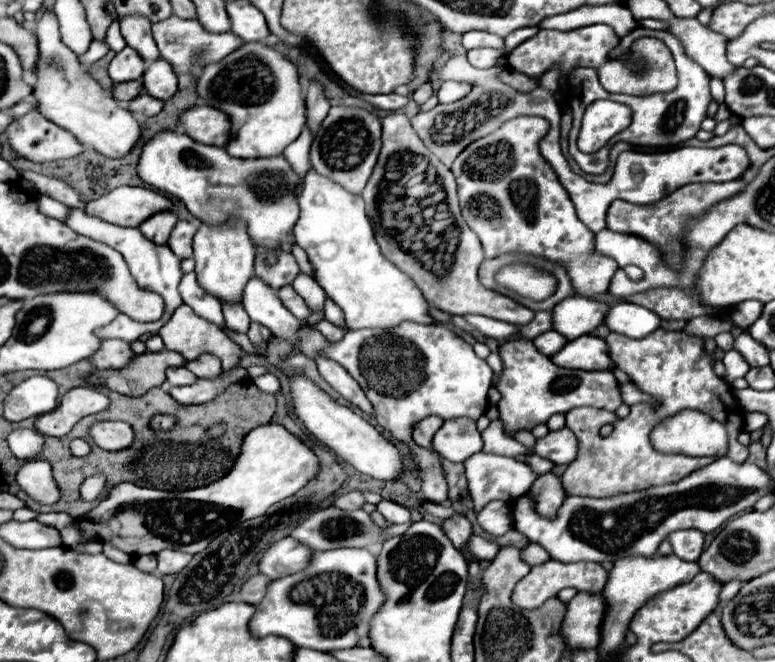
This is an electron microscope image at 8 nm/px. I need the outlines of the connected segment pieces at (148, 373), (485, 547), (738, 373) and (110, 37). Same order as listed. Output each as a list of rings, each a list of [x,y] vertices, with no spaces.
[[[157,352],[157,354],[139,354],[133,356],[133,364],[127,364],[121,370],[97,370],[87,376],[87,382],[93,386],[103,386],[125,396],[143,396],[153,386],[165,382],[165,370],[169,366],[183,366],[185,358],[177,352]]]
[[[471,536],[469,544],[465,544],[465,548],[469,550],[469,554],[477,556],[479,560],[493,560],[501,546],[495,544],[493,540],[487,540],[487,538],[481,538],[481,536]]]
[[[735,350],[725,352],[723,364],[725,364],[725,376],[723,376],[723,378],[725,378],[729,384],[731,384],[733,380],[737,380],[737,378],[743,378],[743,376],[747,374],[747,370],[749,370],[749,364],[743,360],[743,356],[737,356]]]
[[[113,22],[113,24],[109,26],[105,42],[107,42],[107,44],[109,44],[109,48],[111,48],[111,50],[115,50],[115,52],[121,52],[121,50],[127,46],[127,44],[125,44],[125,40],[123,40],[123,36],[121,36],[121,32],[119,32],[119,22]]]

